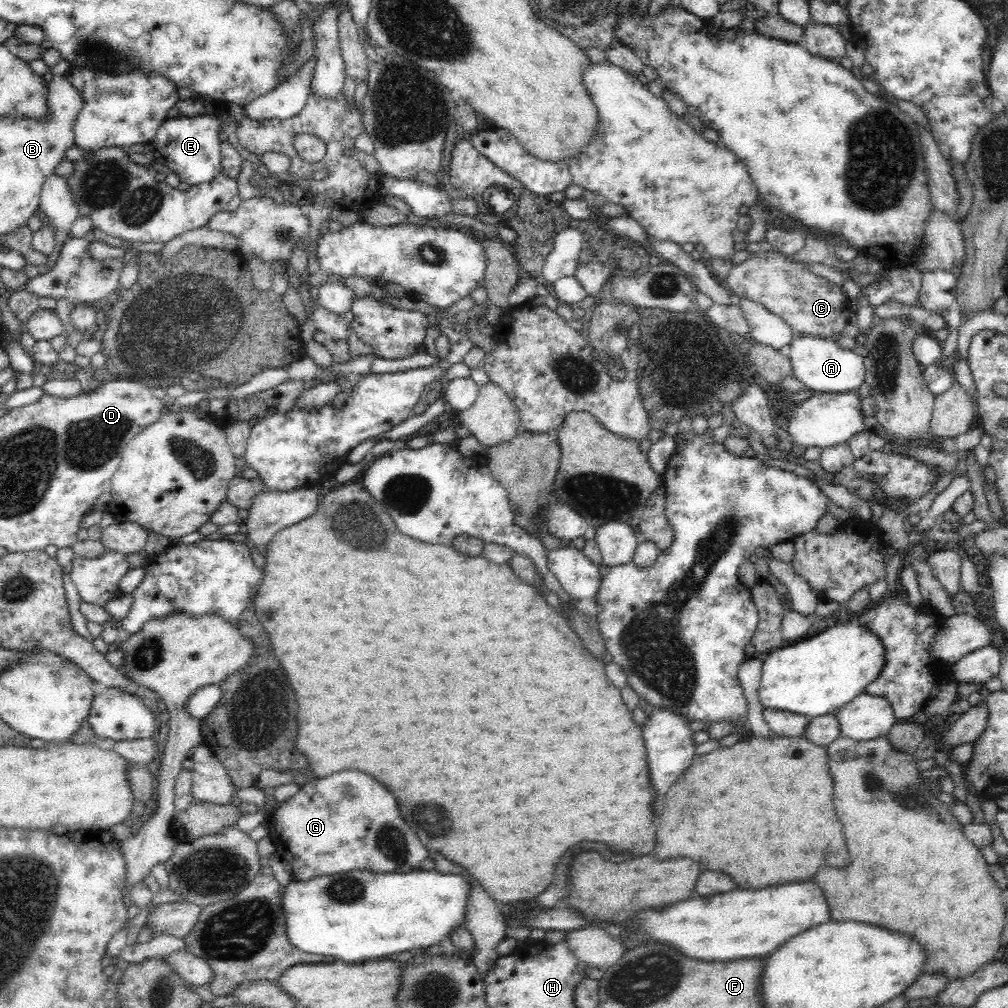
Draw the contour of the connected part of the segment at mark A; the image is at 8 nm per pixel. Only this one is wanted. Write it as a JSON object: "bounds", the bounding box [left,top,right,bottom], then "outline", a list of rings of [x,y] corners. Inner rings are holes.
{"bounds":[785,336,865,393],"outline":[[[795,336],[785,353],[792,363],[793,375],[805,384],[806,388],[817,393],[858,392],[865,382],[864,358],[852,350],[845,350],[833,338],[814,338],[813,336]]]}

